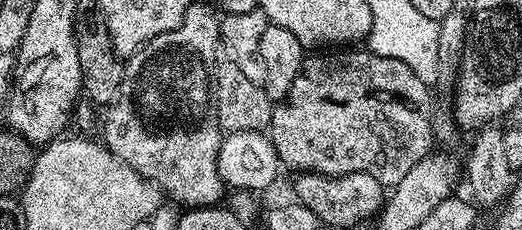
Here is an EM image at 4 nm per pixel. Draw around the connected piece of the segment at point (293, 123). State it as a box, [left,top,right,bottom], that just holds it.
[267,49,435,189]

